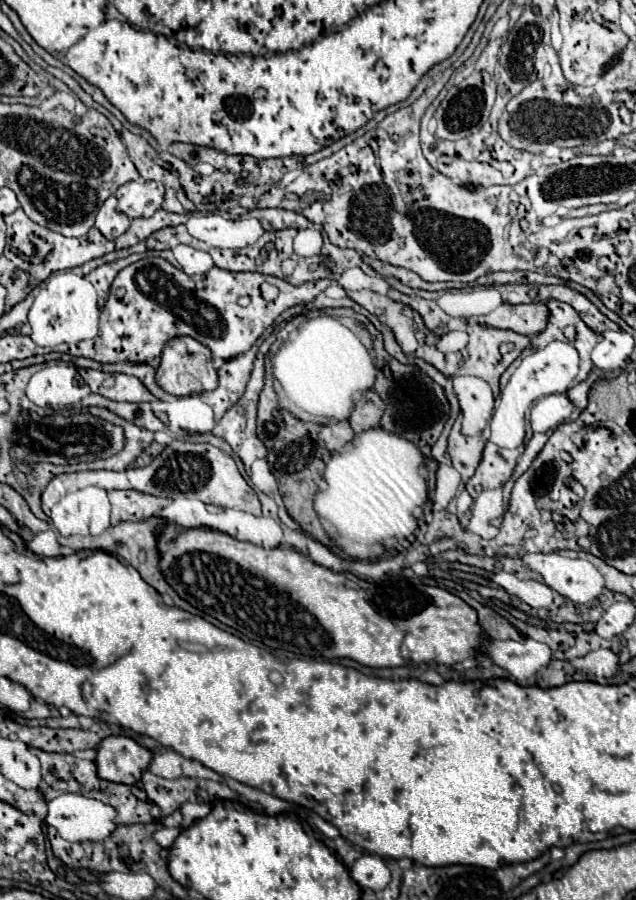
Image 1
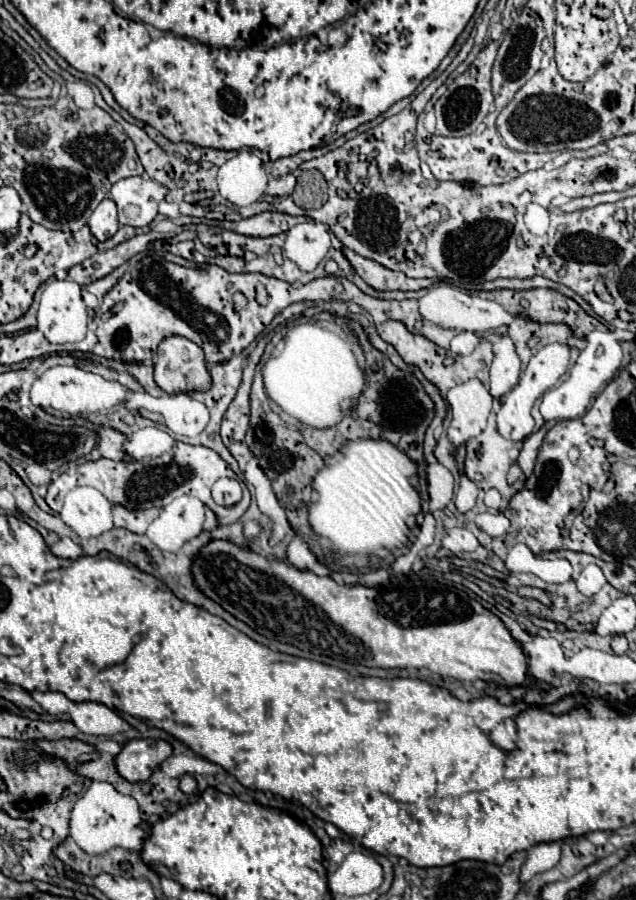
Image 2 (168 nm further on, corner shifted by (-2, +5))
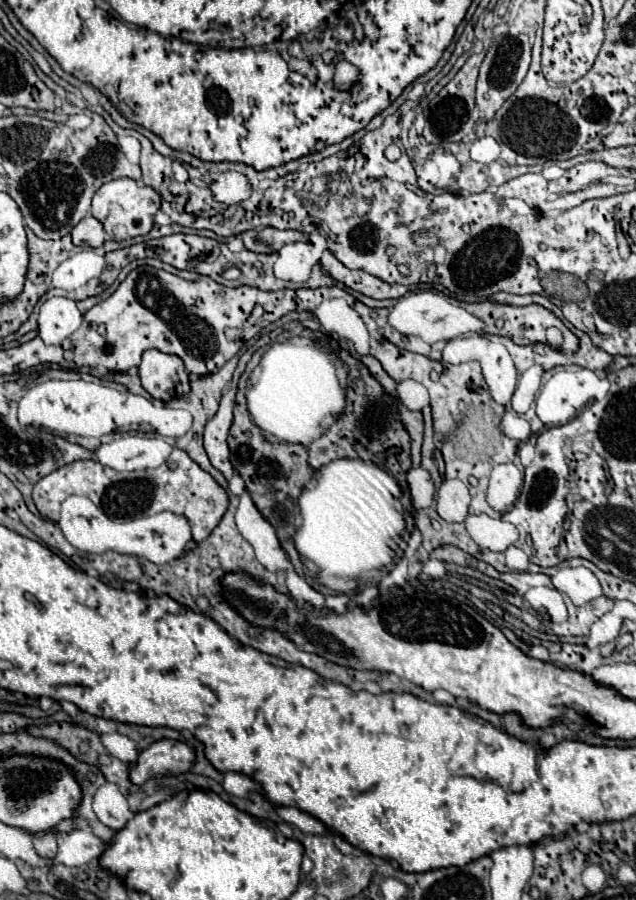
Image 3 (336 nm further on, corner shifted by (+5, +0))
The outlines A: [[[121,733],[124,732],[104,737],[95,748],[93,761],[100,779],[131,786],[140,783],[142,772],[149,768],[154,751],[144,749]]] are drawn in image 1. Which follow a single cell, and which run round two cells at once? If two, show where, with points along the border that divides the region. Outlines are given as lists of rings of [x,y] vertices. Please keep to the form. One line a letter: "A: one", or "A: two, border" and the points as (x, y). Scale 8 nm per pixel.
A: one

